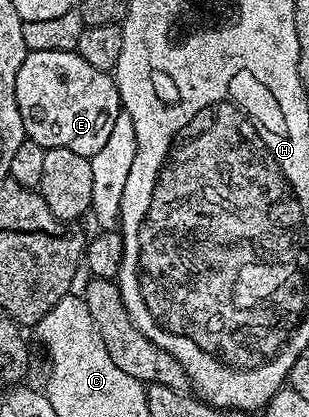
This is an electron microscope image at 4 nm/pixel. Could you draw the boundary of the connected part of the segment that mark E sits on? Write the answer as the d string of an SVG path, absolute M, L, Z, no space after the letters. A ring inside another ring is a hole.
M64 50L27 52L20 66L20 74L16 74L16 106L20 106L20 118L32 142L44 149L64 147L86 157L94 156L96 150L101 150L104 142L108 142L108 134L112 134L112 126L116 126L120 111L118 86L113 75L96 70L96 66L88 66L88 62L84 62L77 51Z

